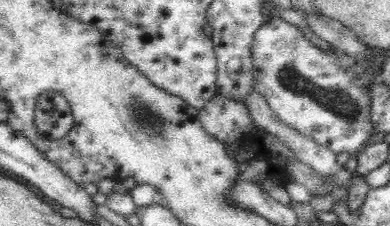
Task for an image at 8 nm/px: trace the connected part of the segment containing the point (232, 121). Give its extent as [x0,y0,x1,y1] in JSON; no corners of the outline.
[198,95,298,187]

